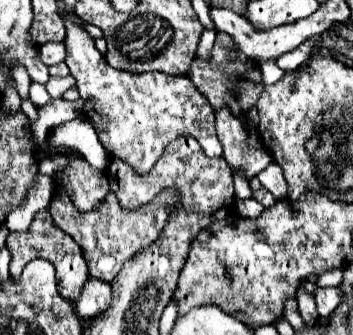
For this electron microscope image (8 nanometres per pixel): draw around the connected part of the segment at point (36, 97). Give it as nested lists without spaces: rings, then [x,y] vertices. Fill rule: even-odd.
[[[31,82],[31,84],[29,84],[29,96],[31,96],[31,102],[33,102],[35,106],[45,106],[45,104],[51,102],[45,86],[43,86],[43,84],[37,84],[37,82]]]

